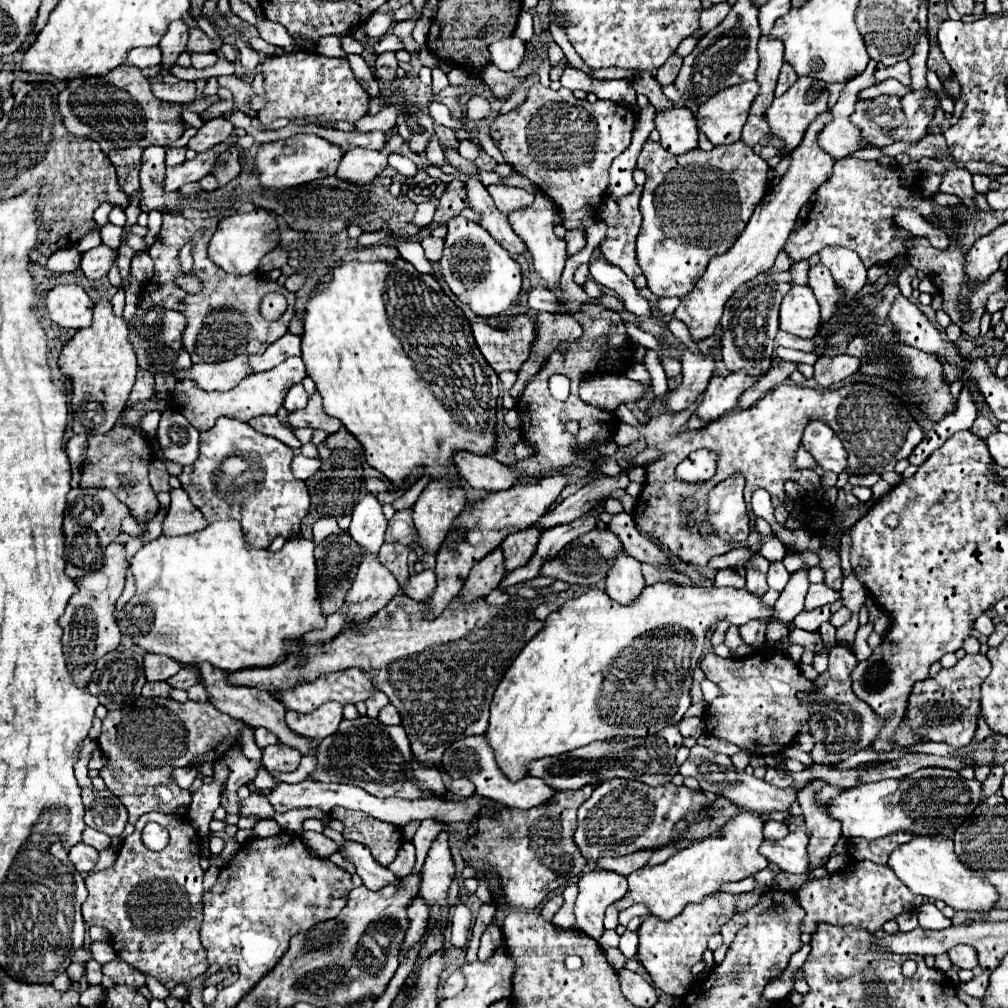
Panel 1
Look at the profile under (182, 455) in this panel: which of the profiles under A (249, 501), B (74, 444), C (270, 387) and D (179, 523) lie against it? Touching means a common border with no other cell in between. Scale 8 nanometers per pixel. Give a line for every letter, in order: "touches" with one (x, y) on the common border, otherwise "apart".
A: touches (199, 452)
B: apart
C: touches (185, 417)
D: apart

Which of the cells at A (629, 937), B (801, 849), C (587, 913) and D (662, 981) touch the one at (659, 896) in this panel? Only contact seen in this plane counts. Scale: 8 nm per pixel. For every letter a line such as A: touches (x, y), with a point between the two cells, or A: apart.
A: apart
B: touches (761, 853)
C: touches (625, 892)
D: touches (683, 908)

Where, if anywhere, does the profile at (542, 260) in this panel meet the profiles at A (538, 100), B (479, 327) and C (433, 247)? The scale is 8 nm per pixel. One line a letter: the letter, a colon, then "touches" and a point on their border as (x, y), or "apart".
A: touches (551, 199)
B: apart
C: apart

